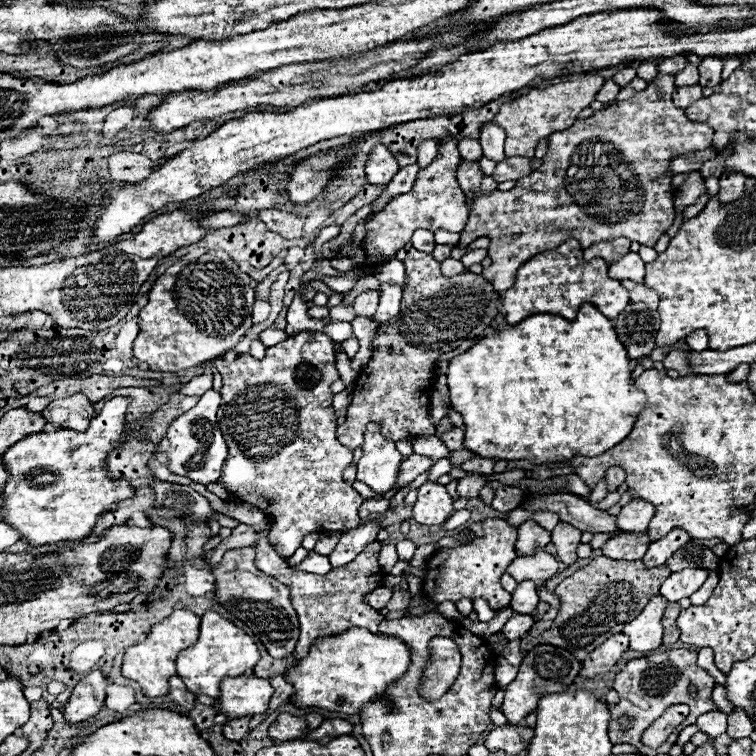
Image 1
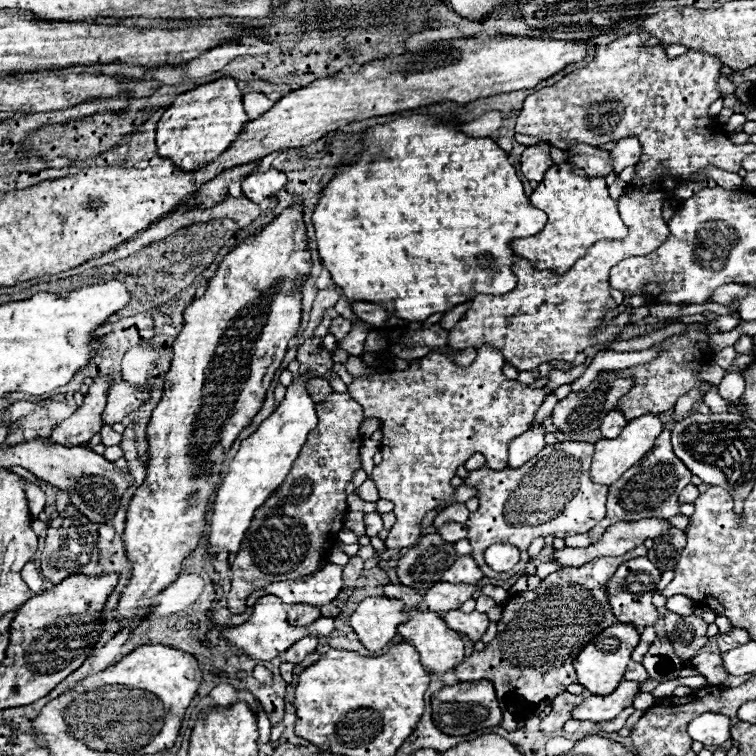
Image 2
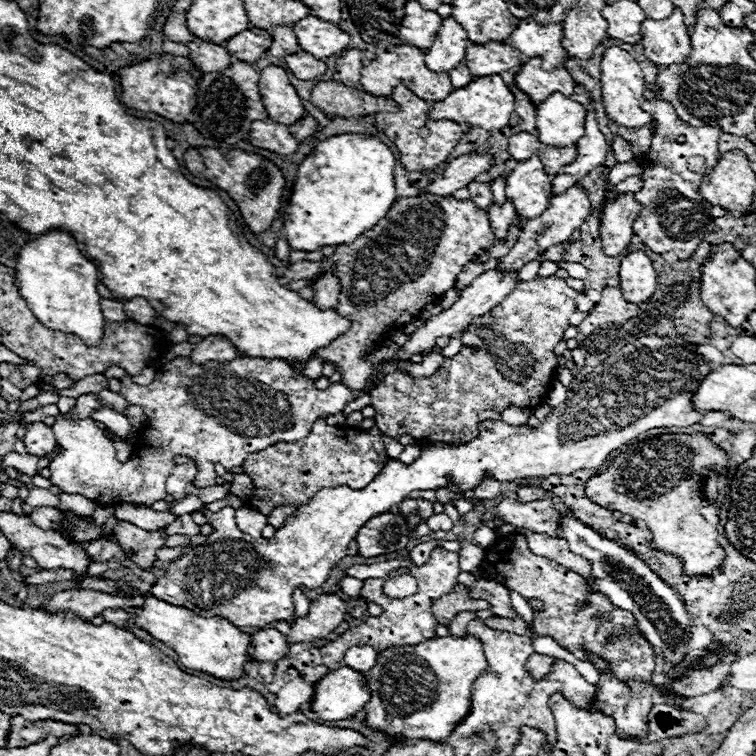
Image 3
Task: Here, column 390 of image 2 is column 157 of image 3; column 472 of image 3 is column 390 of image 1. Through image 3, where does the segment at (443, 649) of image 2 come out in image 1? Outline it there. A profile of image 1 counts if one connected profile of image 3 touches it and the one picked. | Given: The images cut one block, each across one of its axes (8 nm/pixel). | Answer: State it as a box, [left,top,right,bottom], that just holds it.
[356,424,402,494]

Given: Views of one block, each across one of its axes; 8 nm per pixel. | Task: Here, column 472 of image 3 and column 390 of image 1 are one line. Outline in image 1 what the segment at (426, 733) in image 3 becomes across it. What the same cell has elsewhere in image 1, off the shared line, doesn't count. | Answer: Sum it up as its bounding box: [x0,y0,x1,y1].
[284,628,410,714]

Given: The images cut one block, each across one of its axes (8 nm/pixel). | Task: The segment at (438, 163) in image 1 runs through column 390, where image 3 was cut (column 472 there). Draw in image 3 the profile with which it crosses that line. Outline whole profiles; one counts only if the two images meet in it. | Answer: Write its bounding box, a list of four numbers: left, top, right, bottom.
[316,194,496,388]

